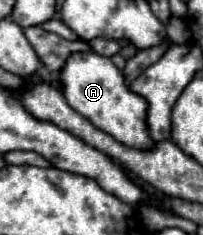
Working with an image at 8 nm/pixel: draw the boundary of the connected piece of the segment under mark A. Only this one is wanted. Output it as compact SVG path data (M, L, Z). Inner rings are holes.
M74 52L60 70L58 82L68 106L88 118L98 130L104 130L118 142L132 148L150 148L154 144L146 126L146 100L128 90L122 72L110 58L94 52Z

